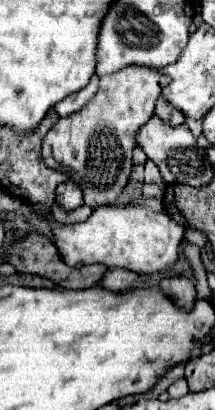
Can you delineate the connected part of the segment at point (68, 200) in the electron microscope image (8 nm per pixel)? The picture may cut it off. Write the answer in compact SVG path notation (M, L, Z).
M70 179L66 183L62 183L58 189L56 189L56 201L58 205L64 209L64 211L74 211L78 209L80 205L84 205L82 201L82 191L80 187Z

